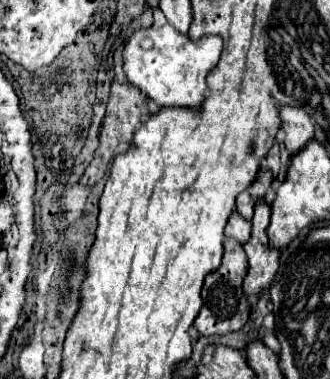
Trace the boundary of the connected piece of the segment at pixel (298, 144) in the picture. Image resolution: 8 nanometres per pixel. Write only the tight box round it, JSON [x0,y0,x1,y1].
[280,107,314,155]

